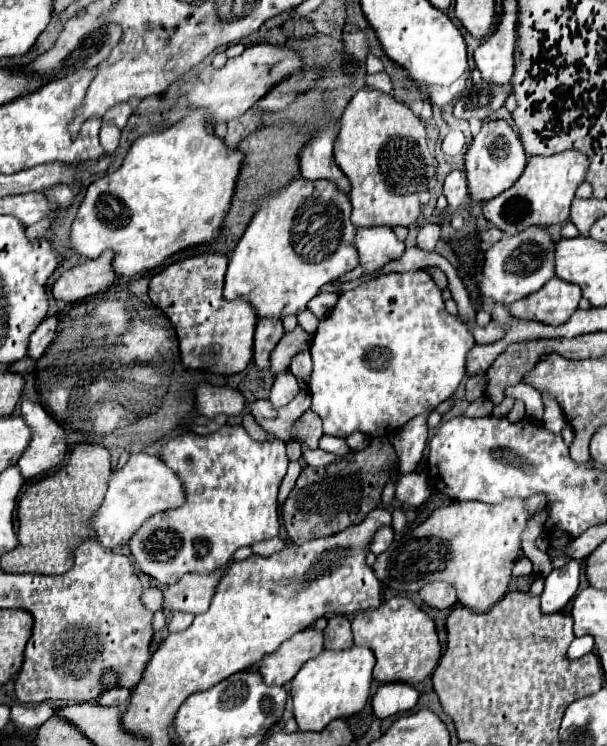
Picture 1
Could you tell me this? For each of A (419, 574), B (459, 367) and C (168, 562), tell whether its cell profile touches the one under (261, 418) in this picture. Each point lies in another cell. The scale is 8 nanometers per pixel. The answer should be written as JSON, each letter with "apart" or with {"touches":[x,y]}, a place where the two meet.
{"A":"apart","B":{"touches":[310,399]},"C":{"touches":[280,439]}}

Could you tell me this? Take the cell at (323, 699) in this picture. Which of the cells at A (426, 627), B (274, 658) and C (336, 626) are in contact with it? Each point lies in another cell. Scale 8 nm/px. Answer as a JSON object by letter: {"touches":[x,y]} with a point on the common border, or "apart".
{"A":{"touches":[374,657]},"B":{"touches":[305,663]},"C":{"touches":[339,649]}}

